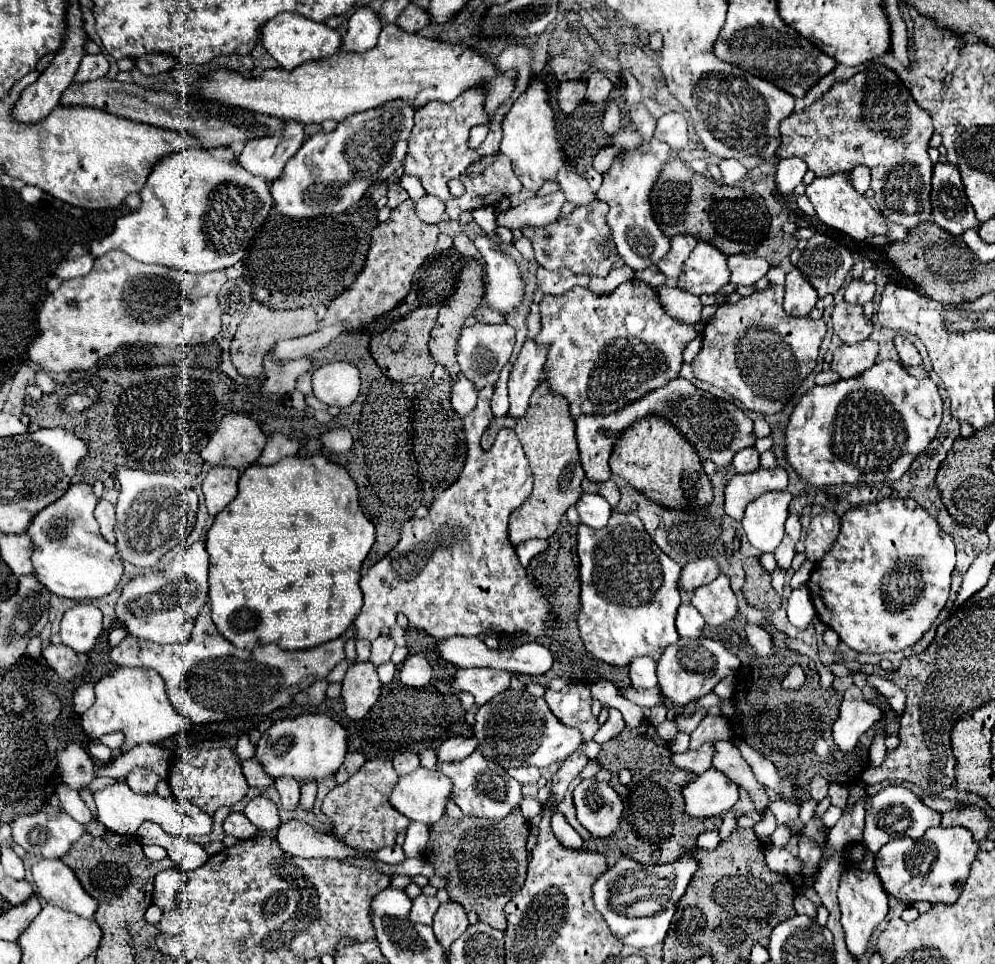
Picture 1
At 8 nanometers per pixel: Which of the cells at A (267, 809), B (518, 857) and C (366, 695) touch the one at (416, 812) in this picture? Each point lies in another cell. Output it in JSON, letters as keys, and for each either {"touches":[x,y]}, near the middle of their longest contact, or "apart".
{"A":"apart","B":{"touches":[437,820]},"C":"apart"}

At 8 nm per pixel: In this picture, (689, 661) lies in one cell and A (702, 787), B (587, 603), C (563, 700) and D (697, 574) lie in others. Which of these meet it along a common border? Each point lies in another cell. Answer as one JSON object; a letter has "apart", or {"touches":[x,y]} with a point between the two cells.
{"A":"apart","B":{"touches":[667,647]},"C":"apart","D":"apart"}

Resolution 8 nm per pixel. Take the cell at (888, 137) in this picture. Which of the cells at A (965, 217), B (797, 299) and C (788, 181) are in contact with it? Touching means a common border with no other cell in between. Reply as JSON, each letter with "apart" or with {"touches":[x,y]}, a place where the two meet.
{"A":{"touches":[930,192]},"B":"apart","C":{"touches":[798,158]}}

